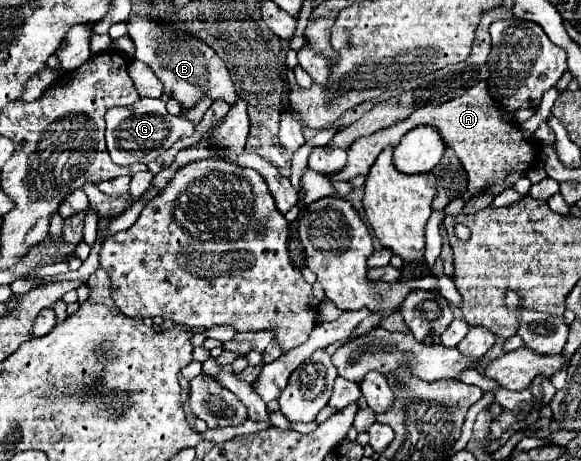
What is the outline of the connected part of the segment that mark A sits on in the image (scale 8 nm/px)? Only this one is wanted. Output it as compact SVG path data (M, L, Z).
M479 82L477 86L469 88L463 96L459 96L455 100L449 100L449 102L439 104L439 106L417 108L407 120L403 120L403 122L399 122L399 124L395 124L395 126L387 128L387 130L381 130L381 132L377 132L373 136L357 140L347 150L347 154L349 154L347 166L339 174L333 174L329 178L335 182L335 180L351 180L351 178L355 178L359 174L367 176L369 168L373 166L375 158L379 156L379 152L383 148L387 148L387 146L395 148L403 134L407 134L409 130L413 130L413 128L417 128L421 124L435 126L441 132L445 144L455 150L457 158L461 160L461 164L465 166L465 170L469 174L469 192L471 194L477 194L485 186L503 182L513 172L525 172L531 166L531 162L535 164L535 160L537 160L535 146L529 140L523 138L521 128L515 128L513 124L509 124L503 118L501 110L493 104L493 98L487 92L487 84Z

